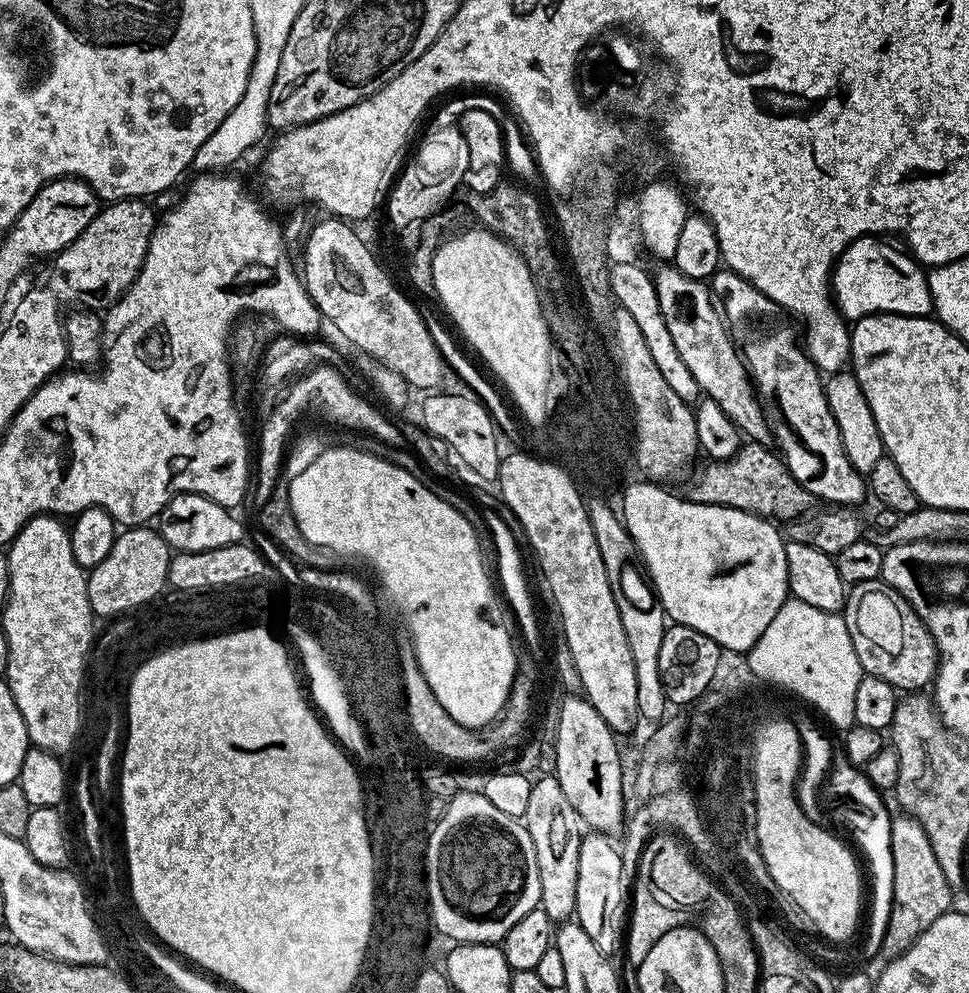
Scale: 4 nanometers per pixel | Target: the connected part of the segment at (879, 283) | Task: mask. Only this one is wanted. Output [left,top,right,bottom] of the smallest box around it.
[830,236,934,322]

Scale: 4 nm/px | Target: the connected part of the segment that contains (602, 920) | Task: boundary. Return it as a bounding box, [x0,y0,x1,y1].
[574,830,626,957]

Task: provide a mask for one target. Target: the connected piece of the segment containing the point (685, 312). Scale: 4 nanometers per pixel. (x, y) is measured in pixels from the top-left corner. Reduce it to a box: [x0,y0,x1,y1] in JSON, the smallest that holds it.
[654,266,770,441]

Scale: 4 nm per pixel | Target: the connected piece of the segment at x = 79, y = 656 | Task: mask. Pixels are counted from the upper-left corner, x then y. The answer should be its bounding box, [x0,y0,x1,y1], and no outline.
[2,514,94,753]

